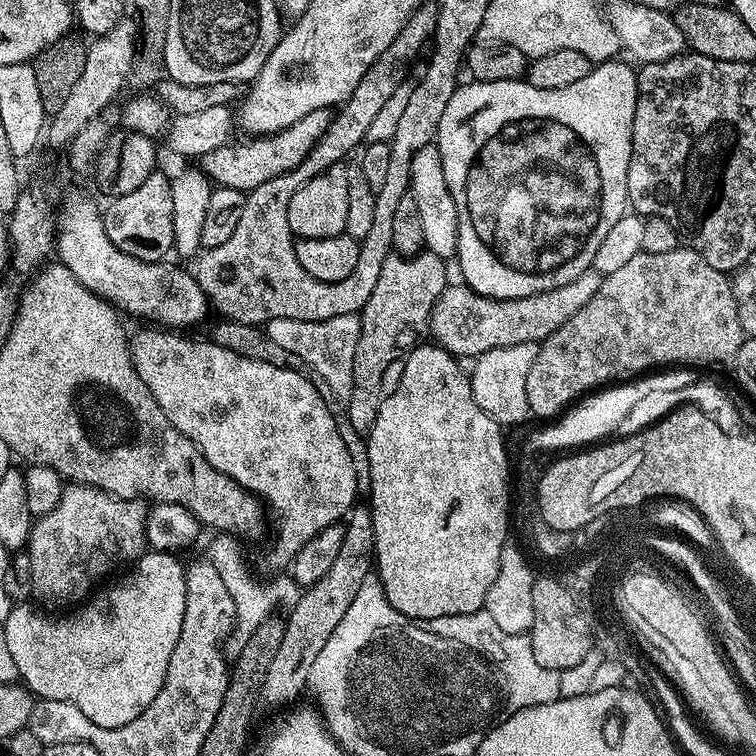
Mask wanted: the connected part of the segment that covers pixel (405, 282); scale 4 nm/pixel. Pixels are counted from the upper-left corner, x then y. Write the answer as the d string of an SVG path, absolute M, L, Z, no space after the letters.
M430 251L420 252L417 256L401 256L393 254L382 262L382 271L378 274L378 282L374 285L374 291L366 302L366 306L359 312L361 322L361 334L358 337L358 346L354 353L354 378L353 392L346 401L350 422L354 425L354 430L358 434L367 437L368 431L374 426L378 418L380 402L385 395L384 375L388 372L388 367L392 363L403 361L404 357L421 343L420 335L429 331L428 320L432 317L432 307L434 302L442 294L442 290L448 287L450 277L448 277L449 265L438 254Z

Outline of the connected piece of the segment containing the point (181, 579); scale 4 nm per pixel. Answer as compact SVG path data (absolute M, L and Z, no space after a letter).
M145 551L131 565L129 576L122 577L109 588L101 587L87 603L69 611L72 612L69 616L47 616L31 608L31 603L17 603L3 620L2 630L6 634L10 658L14 658L16 675L24 687L33 697L78 706L94 726L117 728L134 722L134 718L158 698L158 690L162 690L166 682L166 670L180 647L182 618L186 614L185 565L180 564L180 559L171 552Z

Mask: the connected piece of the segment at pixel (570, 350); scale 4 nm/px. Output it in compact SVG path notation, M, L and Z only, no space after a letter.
M679 246L666 253L641 251L634 254L630 262L607 273L596 287L596 293L573 314L570 322L558 326L558 330L554 330L554 334L547 336L540 344L538 358L534 358L530 374L526 374L529 413L533 417L559 417L585 394L623 381L628 376L627 372L644 374L661 366L697 366L735 361L738 346L742 346L746 333L738 318L733 281L728 280L731 279L725 273L714 270L706 258L687 246Z

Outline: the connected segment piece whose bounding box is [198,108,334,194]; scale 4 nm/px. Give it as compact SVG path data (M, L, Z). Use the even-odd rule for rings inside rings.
M331 108L310 110L310 114L298 118L298 122L286 126L280 132L267 136L253 135L251 138L244 138L248 140L242 141L241 144L229 142L218 146L218 150L210 150L210 154L199 157L198 167L213 185L250 193L262 186L262 182L268 182L278 174L286 174L294 166L301 164L310 154L312 147L322 138L322 134L326 134L333 115Z

